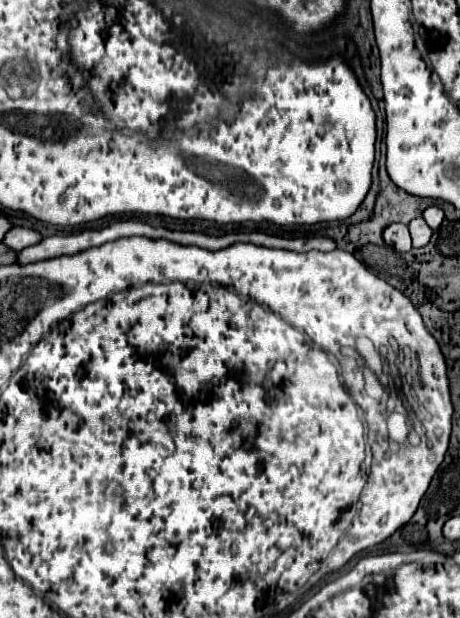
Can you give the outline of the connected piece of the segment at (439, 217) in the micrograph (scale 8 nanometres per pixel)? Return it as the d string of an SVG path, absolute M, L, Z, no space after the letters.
M431 206L431 208L427 208L427 210L423 212L423 220L427 222L429 228L433 228L433 230L439 228L441 222L443 222L443 210L437 208L437 206Z

